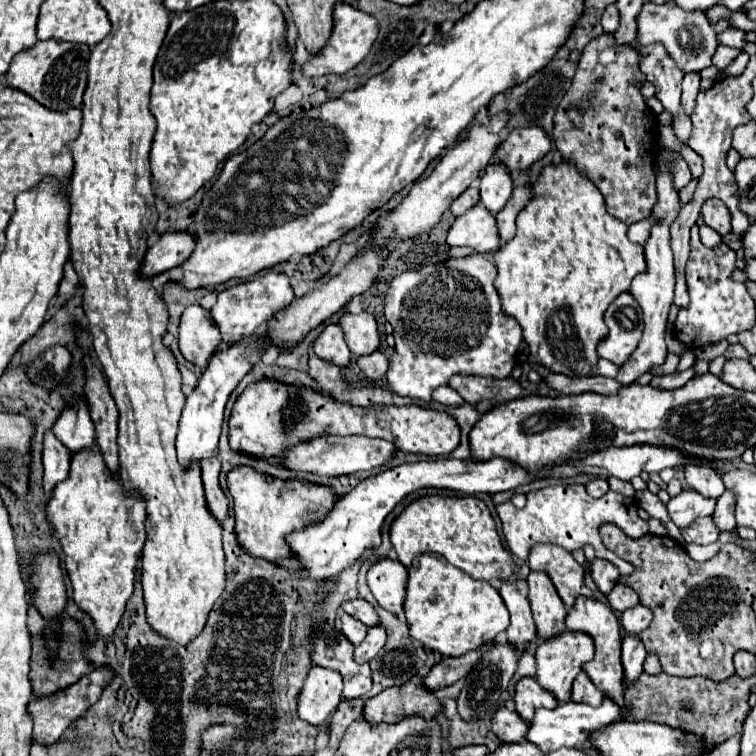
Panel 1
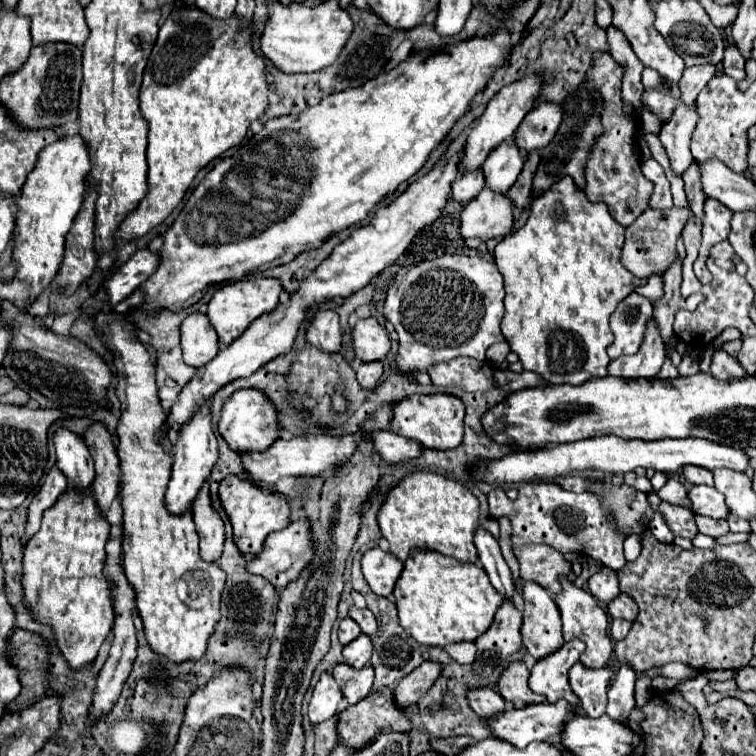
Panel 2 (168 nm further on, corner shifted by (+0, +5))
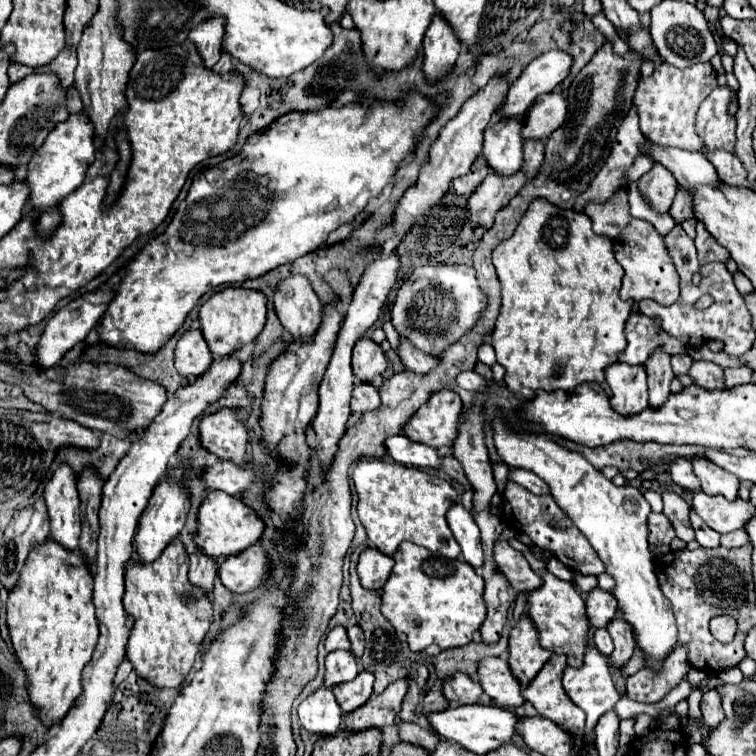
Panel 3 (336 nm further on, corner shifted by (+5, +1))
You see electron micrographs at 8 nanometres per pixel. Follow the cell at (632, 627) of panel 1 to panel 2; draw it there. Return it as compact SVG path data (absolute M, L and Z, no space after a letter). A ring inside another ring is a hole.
M613 618L613 620L611 620L611 636L613 636L615 640L625 638L627 632L629 632L629 628L631 628L631 622L629 622L629 620L623 620L623 618Z

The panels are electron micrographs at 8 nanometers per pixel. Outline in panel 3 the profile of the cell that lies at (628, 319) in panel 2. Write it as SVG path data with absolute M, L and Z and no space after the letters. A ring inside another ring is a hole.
M638 312L628 318L626 336L628 336L628 346L620 356L620 360L626 364L646 364L646 360L658 348L670 356L686 352L686 346L682 346L680 340L658 330L658 326L648 316L642 316Z

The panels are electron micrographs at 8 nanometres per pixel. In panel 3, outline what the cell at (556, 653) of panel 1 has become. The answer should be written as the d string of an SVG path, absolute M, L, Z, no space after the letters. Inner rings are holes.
M552 656L552 658L544 664L542 672L538 672L538 676L536 676L528 686L522 688L522 694L524 694L524 698L536 708L536 712L538 712L540 716L544 716L544 718L556 722L562 730L566 730L566 732L574 738L574 748L576 748L576 752L578 752L578 750L584 746L582 738L584 738L584 720L586 720L586 714L582 712L582 708L578 708L578 706L566 696L566 692L564 692L564 688L562 688L562 672L564 672L564 668L566 668L564 658L562 658L562 656Z

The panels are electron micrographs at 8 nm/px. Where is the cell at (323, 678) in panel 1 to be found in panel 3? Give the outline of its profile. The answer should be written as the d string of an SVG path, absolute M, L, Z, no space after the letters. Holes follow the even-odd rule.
M318 688L298 706L298 720L304 730L320 736L334 736L342 724L342 710L328 688Z

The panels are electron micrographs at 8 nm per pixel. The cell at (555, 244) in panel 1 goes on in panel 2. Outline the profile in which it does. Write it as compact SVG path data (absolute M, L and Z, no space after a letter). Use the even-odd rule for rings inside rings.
M565 176L535 198L527 222L495 246L495 264L505 280L507 292L501 330L511 350L519 354L525 370L537 372L549 384L573 386L607 374L605 366L609 364L609 356L605 350L613 342L613 332L609 328L611 310L615 310L617 304L635 290L635 286L645 282L635 278L621 264L623 234L625 228L615 224L609 216L607 204L587 200L585 192Z

